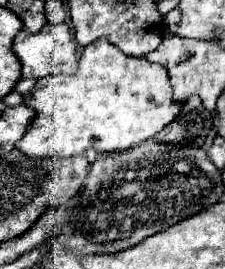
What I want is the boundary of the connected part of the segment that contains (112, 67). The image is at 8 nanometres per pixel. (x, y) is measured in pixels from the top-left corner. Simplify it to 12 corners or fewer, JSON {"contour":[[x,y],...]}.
{"contour":[[106,38],[40,78],[28,158],[124,150],[182,110],[168,70]]}

